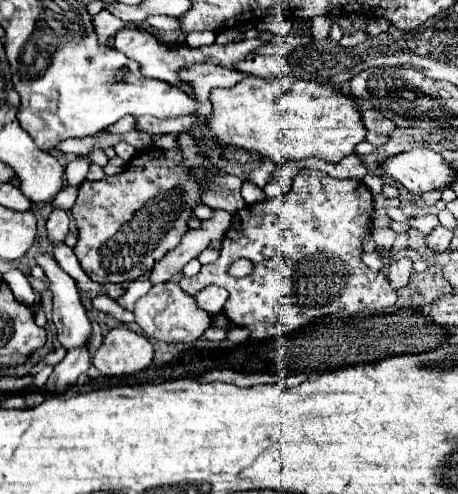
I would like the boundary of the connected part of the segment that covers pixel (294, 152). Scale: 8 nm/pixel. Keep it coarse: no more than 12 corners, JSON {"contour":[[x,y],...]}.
{"contour":[[298,76],[212,90],[208,134],[280,164],[366,140],[358,96]]}

